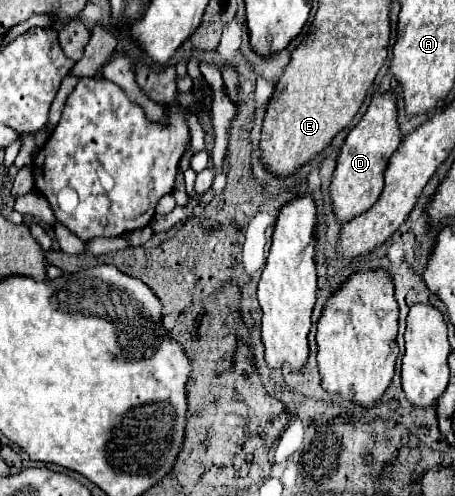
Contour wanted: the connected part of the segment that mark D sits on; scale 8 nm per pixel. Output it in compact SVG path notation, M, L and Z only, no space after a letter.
M374 95L372 103L368 105L368 111L362 115L360 123L348 133L344 147L340 149L332 187L330 187L330 199L332 199L332 211L338 219L338 223L348 223L356 215L366 213L378 199L382 185L384 185L384 169L388 165L388 159L400 145L402 137L396 123L396 99L394 95Z

